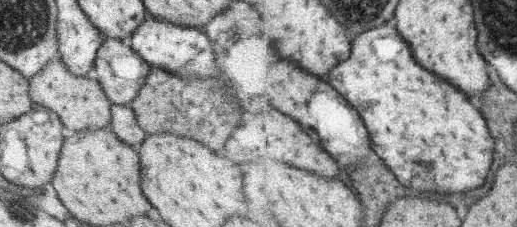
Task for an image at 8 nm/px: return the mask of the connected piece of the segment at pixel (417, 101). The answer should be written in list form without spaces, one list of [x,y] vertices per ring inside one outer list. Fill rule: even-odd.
[[[394,19],[394,23],[388,23],[386,27],[372,29],[372,31],[368,31],[368,33],[364,33],[362,37],[358,37],[356,43],[353,43],[352,57],[336,67],[336,69],[331,72],[329,80],[338,91],[342,92],[342,95],[350,101],[365,119],[365,125],[370,127],[369,132],[371,138],[374,139],[373,149],[392,167],[392,171],[398,175],[398,179],[400,179],[404,185],[408,185],[408,187],[412,185],[414,189],[428,191],[428,193],[434,193],[434,191],[436,191],[436,193],[464,193],[464,191],[480,189],[480,187],[486,185],[488,175],[490,175],[490,172],[493,170],[492,165],[495,161],[494,153],[496,153],[497,149],[497,140],[489,128],[489,120],[480,108],[480,102],[472,103],[464,91],[456,89],[456,87],[454,87],[452,83],[448,83],[446,79],[442,79],[442,77],[438,77],[438,75],[426,71],[426,69],[416,61],[410,43],[400,35],[396,19]]]

